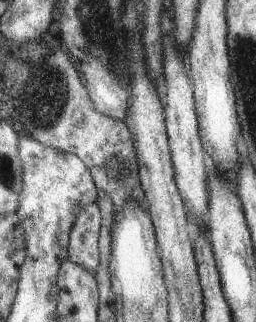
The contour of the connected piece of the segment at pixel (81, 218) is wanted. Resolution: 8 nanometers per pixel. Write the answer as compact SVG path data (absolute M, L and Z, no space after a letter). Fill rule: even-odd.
M95 203L88 204L75 217L69 233L67 260L95 276L99 264L97 239L101 213Z

